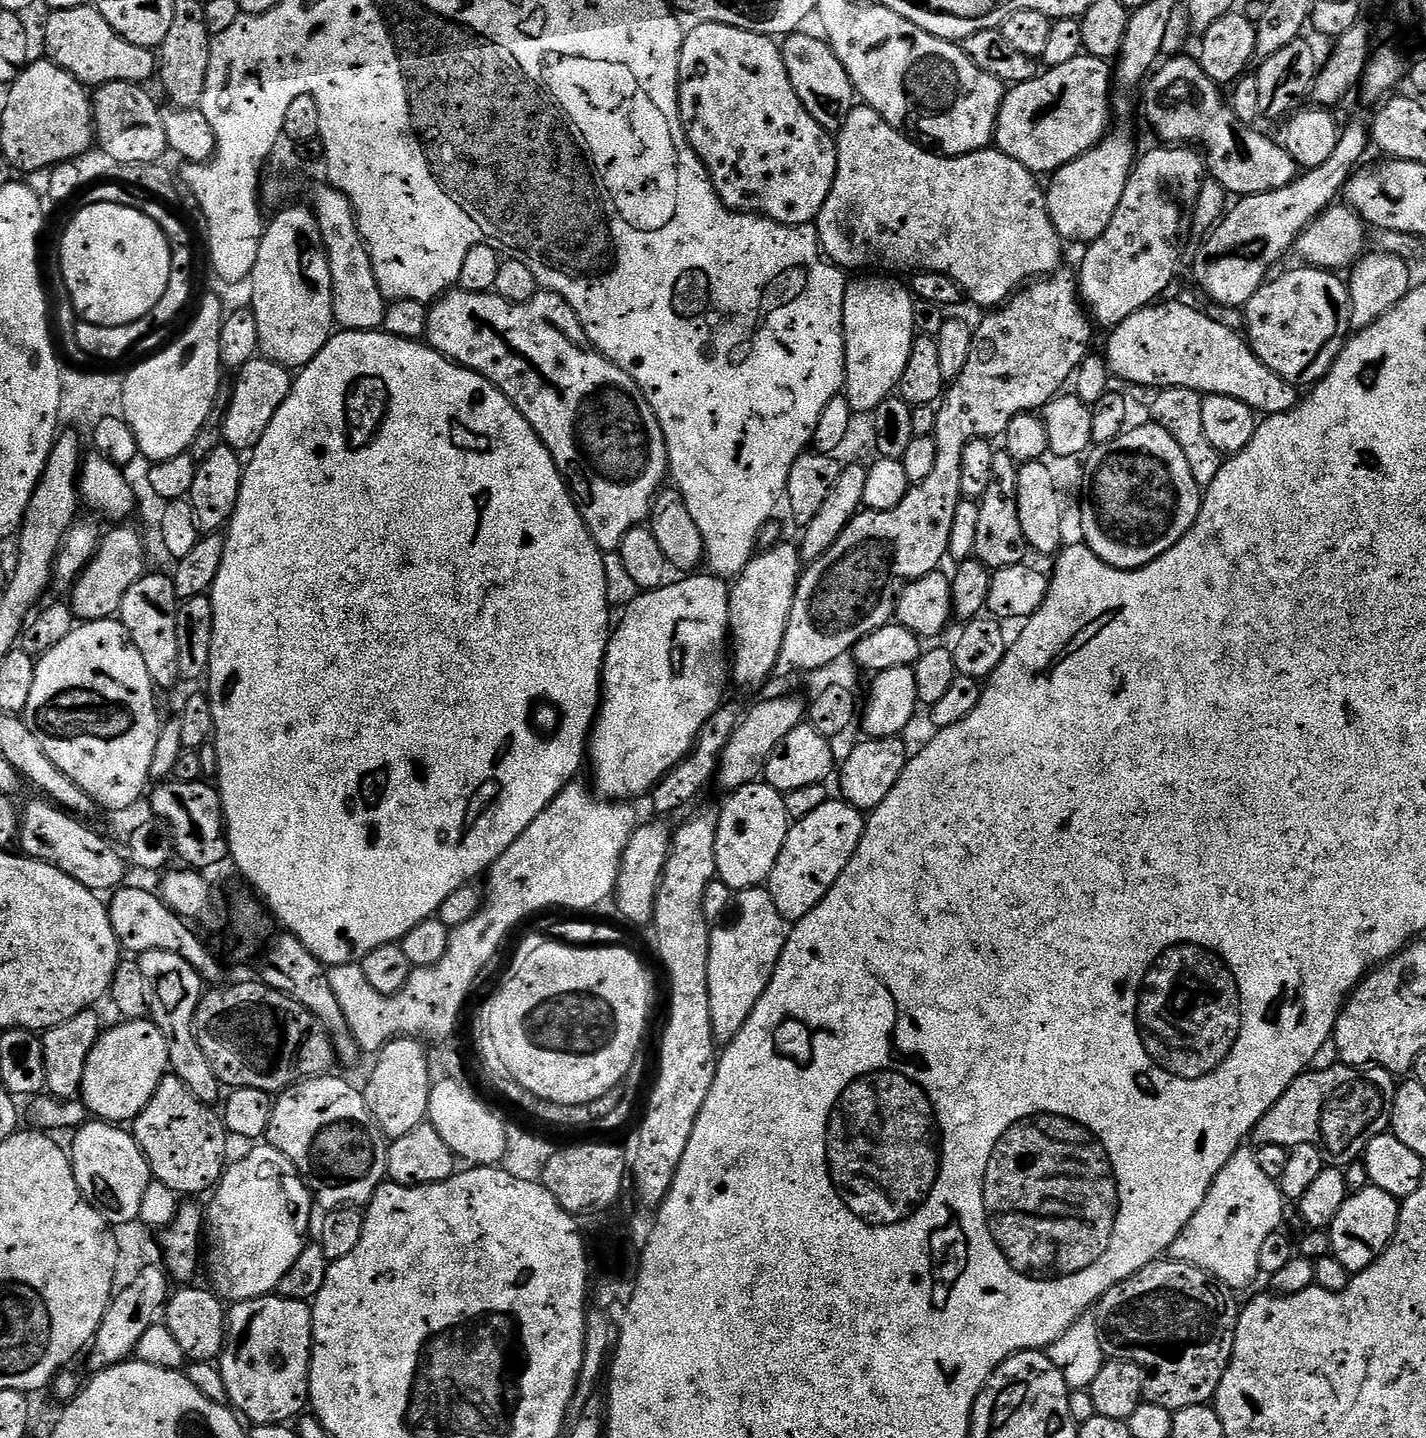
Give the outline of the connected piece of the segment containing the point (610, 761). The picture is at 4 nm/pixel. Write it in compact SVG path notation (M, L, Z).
M688 574L683 578L676 578L673 584L664 582L659 588L641 591L627 607L623 609L624 617L620 625L615 625L614 631L608 637L608 649L604 652L604 671L602 673L602 687L600 689L600 710L596 714L596 722L592 725L592 734L588 737L587 755L592 760L591 787L597 796L613 802L632 802L635 796L647 797L652 789L678 762L685 760L696 744L696 735L706 726L706 722L722 707L724 683L730 680L730 629L728 626L728 594L730 584L727 579L715 574L700 576Z

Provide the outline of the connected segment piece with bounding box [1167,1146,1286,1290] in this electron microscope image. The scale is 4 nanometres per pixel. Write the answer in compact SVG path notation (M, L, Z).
M1242 1146L1222 1166L1222 1170L1214 1178L1202 1206L1186 1222L1186 1226L1174 1238L1174 1242L1168 1247L1167 1255L1176 1260L1179 1264L1189 1264L1195 1268L1201 1268L1202 1271L1210 1273L1216 1277L1221 1284L1229 1289L1244 1288L1247 1284L1252 1284L1256 1280L1256 1275L1261 1275L1260 1255L1262 1254L1262 1245L1270 1234L1280 1232L1282 1226L1280 1223L1284 1220L1284 1207L1286 1201L1284 1195L1280 1193L1280 1185L1277 1181L1266 1178L1266 1174L1258 1166L1258 1158L1255 1151L1248 1146Z

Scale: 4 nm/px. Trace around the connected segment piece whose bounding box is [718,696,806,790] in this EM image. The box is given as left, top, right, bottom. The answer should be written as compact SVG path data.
M776 696L773 700L764 700L761 704L754 705L749 712L745 711L734 734L730 734L726 750L720 756L718 784L720 780L722 787L735 790L757 783L764 775L764 767L770 754L774 754L774 746L778 746L778 742L782 742L782 738L786 738L790 730L805 723L805 720L805 701L800 701L796 696Z

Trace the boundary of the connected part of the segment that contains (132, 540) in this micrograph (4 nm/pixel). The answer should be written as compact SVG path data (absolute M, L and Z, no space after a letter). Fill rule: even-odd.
M116 526L113 532L105 531L101 535L94 558L84 567L71 589L70 603L77 621L113 619L120 611L122 598L126 598L126 590L146 574L144 540L138 529L124 527L128 526Z

